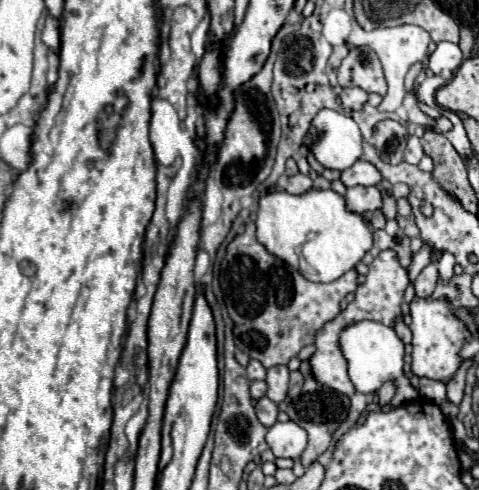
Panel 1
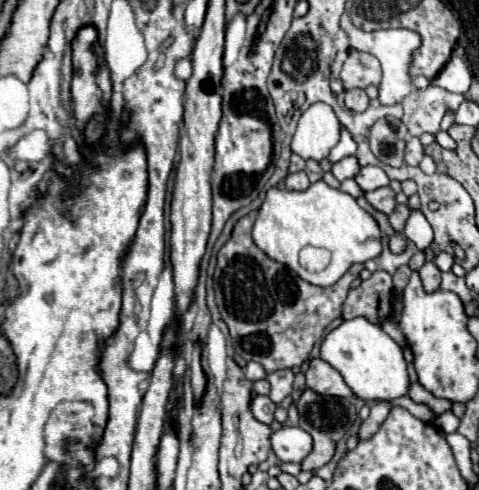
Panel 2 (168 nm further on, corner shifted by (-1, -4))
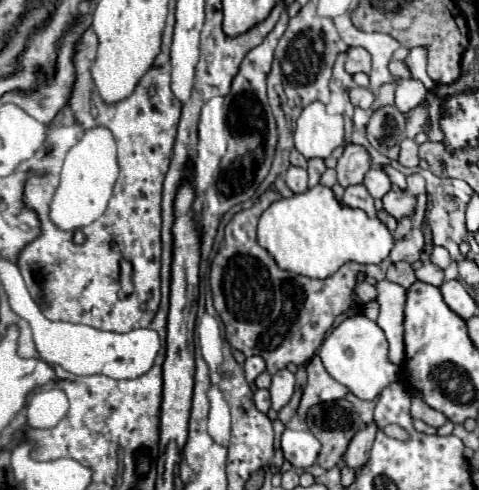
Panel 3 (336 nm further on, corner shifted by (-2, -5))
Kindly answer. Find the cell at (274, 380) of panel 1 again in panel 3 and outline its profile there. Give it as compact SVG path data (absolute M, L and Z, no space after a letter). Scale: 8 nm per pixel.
M282 369L272 377L270 397L272 397L274 411L280 411L290 401L292 393L294 393L294 385L296 385L296 379L292 373L288 373L288 369Z

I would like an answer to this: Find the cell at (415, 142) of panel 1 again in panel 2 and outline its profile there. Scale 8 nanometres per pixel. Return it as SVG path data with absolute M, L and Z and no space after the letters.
M409 138L405 146L405 162L409 166L419 166L421 158L423 158L423 144L419 142L419 138Z

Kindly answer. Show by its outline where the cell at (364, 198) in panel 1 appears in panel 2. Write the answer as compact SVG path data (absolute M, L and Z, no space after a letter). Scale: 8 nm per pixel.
M385 186L385 188L379 188L379 190L373 190L373 192L367 192L365 194L365 200L379 212L383 214L391 214L397 206L397 200L395 200L395 192Z

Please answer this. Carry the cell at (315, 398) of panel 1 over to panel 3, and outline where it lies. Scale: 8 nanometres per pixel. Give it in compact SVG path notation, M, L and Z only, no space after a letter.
M346 399L320 403L308 409L306 427L322 443L316 461L322 469L332 469L334 465L338 465L358 425L358 415L352 403Z

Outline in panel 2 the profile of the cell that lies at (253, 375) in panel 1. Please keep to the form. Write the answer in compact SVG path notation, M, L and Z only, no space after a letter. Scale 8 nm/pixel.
M247 362L247 366L245 366L245 378L249 378L251 382L255 382L255 380L263 380L265 376L267 376L267 372L263 370L261 364Z

